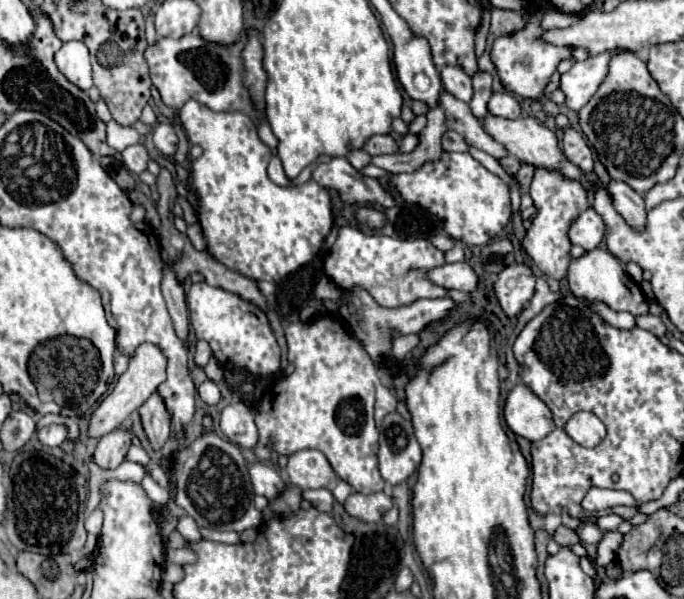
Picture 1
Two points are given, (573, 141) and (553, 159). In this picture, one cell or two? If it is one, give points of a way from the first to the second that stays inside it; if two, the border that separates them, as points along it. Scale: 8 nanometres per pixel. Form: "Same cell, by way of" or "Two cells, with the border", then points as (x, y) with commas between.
Two cells, with the border (560, 143), (560, 148), (568, 158), (568, 161), (577, 165), (583, 171), (583, 174)

